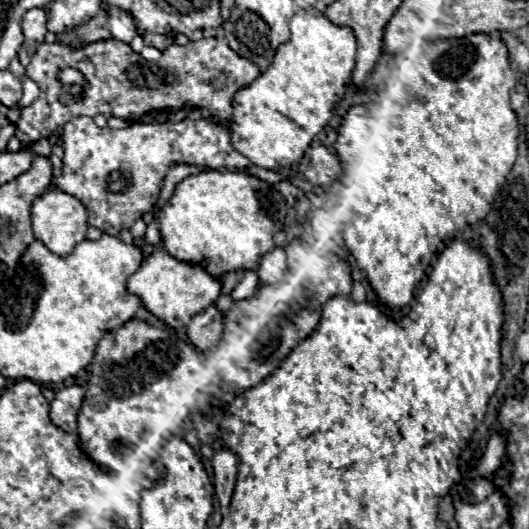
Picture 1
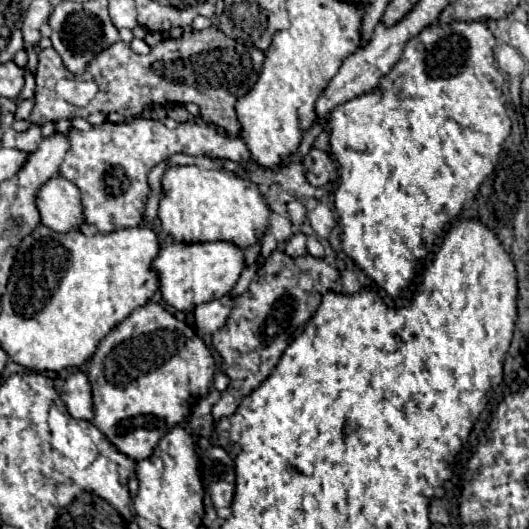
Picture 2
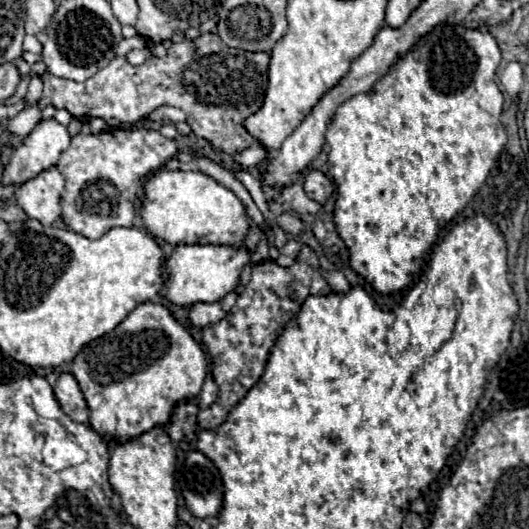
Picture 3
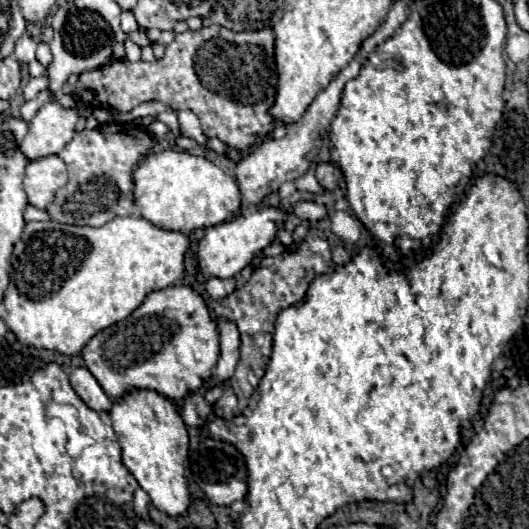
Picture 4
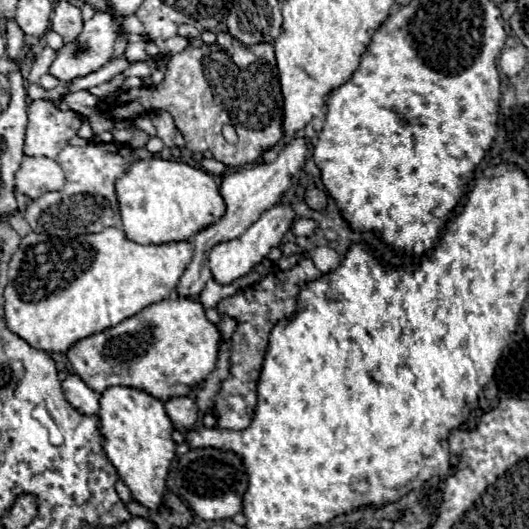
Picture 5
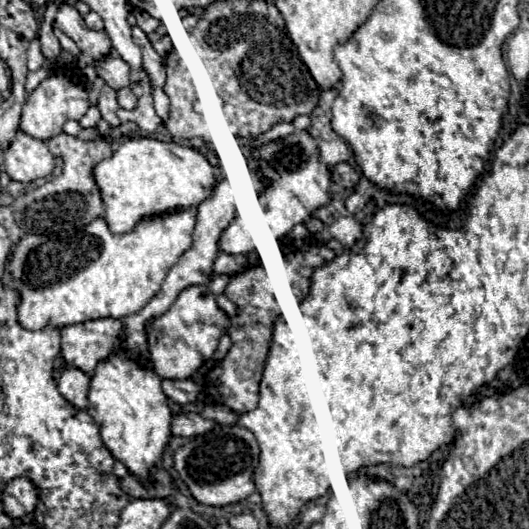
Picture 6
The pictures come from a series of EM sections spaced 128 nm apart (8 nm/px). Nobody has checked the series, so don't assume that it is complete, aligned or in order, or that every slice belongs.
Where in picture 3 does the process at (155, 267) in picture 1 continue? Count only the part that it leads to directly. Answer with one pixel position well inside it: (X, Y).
(197, 274)

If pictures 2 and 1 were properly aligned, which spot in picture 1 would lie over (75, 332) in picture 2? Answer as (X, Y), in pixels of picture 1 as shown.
(68, 339)

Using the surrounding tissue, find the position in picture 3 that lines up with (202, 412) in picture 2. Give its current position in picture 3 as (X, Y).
(187, 421)

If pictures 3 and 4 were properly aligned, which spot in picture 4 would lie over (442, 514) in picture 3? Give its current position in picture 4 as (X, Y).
(461, 494)

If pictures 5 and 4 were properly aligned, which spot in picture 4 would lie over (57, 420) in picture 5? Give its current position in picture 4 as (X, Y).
(67, 410)

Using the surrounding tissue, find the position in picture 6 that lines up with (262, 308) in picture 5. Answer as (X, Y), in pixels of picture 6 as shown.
(261, 296)

